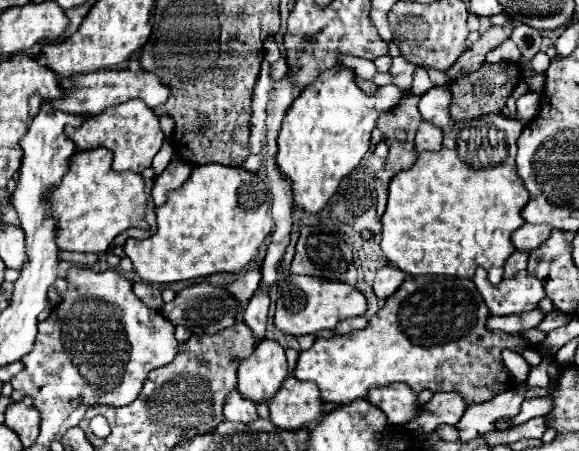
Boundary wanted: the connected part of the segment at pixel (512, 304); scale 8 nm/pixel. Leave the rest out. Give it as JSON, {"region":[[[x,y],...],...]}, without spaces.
{"region":[[[477,269],[473,283],[481,293],[491,315],[513,315],[533,311],[545,297],[543,285],[527,271],[517,273],[513,279],[503,279],[499,285],[491,285],[485,269]]]}

